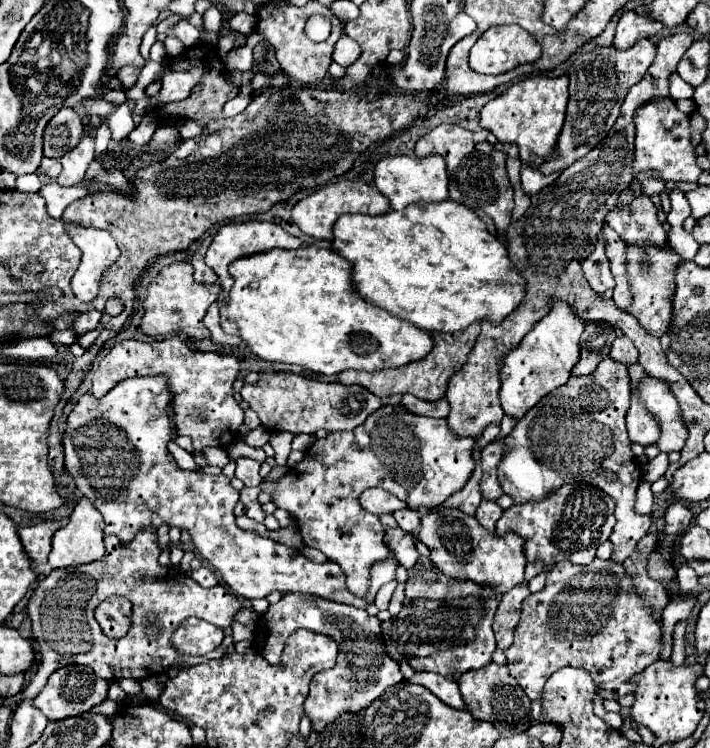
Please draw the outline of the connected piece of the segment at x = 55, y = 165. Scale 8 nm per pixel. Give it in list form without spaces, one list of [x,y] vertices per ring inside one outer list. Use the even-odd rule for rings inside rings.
[[[43,158],[41,166],[39,166],[39,172],[41,172],[43,176],[51,178],[51,180],[57,180],[57,176],[61,174],[61,164],[59,164],[59,160],[55,160],[55,158]]]

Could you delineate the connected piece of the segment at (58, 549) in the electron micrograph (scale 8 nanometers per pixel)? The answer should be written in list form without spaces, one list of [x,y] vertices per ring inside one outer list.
[[[81,498],[77,506],[71,512],[69,524],[63,526],[55,536],[53,536],[53,550],[49,552],[47,564],[49,568],[69,568],[69,566],[79,566],[87,562],[95,562],[105,554],[103,546],[103,516],[93,508],[91,500]]]

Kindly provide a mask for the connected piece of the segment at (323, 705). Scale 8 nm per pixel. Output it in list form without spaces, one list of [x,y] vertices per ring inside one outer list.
[[[285,594],[277,604],[269,606],[269,610],[259,618],[259,622],[261,626],[255,634],[255,646],[259,654],[271,664],[281,662],[285,640],[291,636],[291,632],[299,628],[323,632],[339,644],[339,666],[315,674],[310,683],[309,696],[305,700],[305,714],[311,718],[311,724],[317,732],[321,732],[343,712],[359,712],[367,708],[389,686],[399,684],[403,680],[399,664],[391,660],[385,652],[379,618],[369,616],[365,610],[317,596]]]

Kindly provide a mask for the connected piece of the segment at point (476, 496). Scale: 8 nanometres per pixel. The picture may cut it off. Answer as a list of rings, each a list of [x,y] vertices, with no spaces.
[[[477,444],[473,448],[473,460],[475,460],[475,470],[473,470],[469,482],[465,484],[465,488],[461,488],[457,494],[453,494],[453,496],[449,496],[449,500],[445,500],[445,506],[461,508],[467,514],[475,514],[475,510],[481,502],[479,482],[481,482],[483,472],[481,472],[481,448]]]

